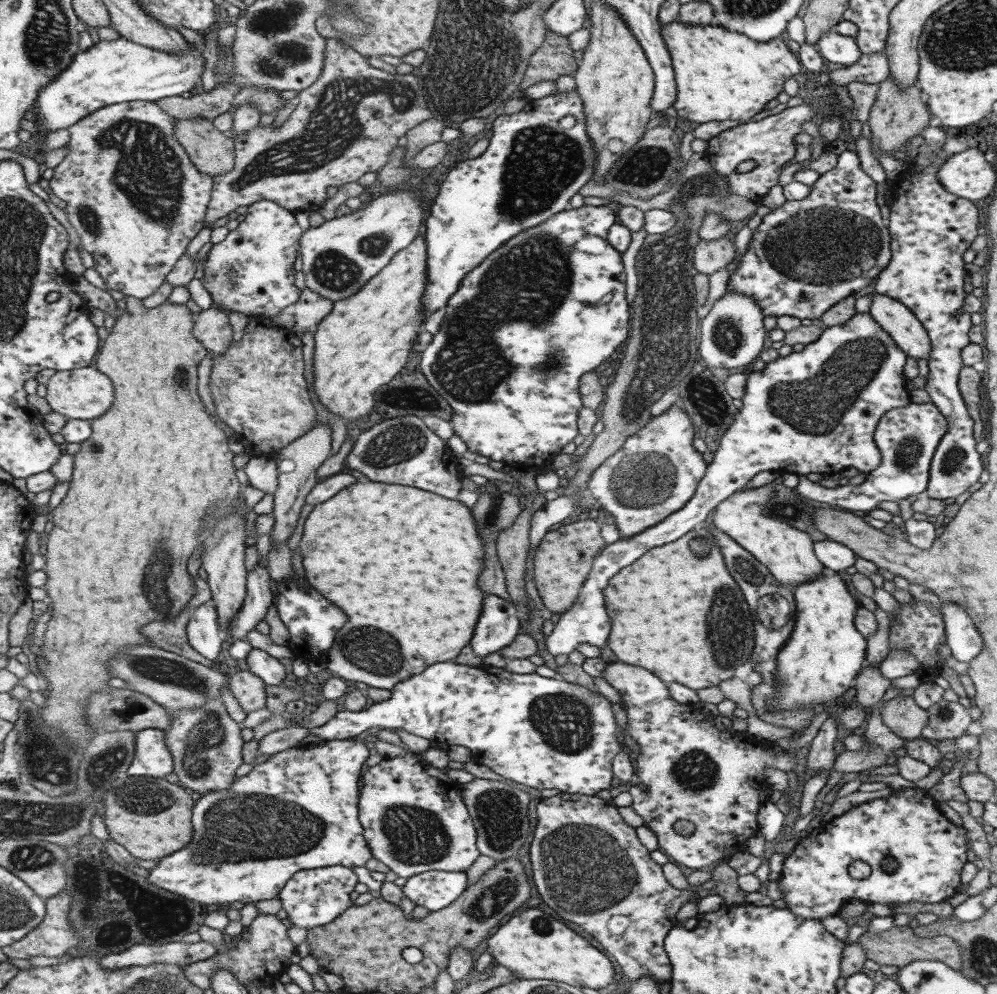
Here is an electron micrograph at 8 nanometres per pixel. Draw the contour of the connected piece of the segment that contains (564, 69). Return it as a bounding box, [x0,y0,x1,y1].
[517,31,578,94]

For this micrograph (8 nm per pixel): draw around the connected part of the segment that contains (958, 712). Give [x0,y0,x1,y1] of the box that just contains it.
[921,699,972,741]

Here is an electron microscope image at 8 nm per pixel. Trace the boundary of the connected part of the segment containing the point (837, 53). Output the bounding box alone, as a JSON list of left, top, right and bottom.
[815,30,860,65]

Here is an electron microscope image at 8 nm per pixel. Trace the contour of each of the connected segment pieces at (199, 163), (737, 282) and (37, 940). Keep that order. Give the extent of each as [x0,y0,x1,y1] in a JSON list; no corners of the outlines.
[[175,118,234,175],[726,150,891,320],[2,891,79,959]]

